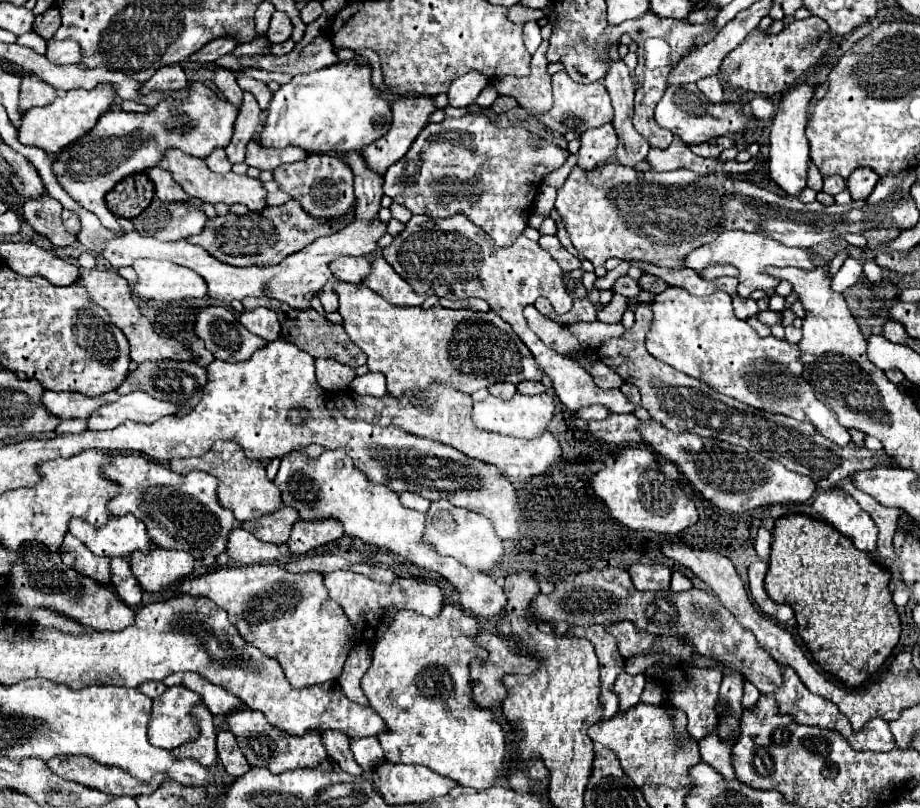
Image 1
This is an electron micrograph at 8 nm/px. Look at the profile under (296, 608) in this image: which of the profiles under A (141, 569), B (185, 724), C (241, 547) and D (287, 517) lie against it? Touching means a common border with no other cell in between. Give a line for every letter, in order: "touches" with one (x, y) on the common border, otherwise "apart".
A: touches (182, 581)
B: apart
C: touches (261, 563)
D: apart

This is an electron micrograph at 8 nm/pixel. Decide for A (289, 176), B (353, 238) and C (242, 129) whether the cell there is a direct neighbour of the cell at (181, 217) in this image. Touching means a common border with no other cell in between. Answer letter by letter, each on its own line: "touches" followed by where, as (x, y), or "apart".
A: apart
B: touches (158, 238)
C: apart

